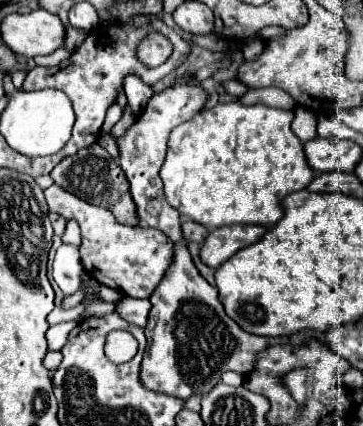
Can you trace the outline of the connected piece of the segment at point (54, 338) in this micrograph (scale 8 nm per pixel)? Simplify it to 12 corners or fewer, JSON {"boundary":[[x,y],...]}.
{"boundary":[[63,322],[47,330],[49,350],[59,350],[77,322]]}

